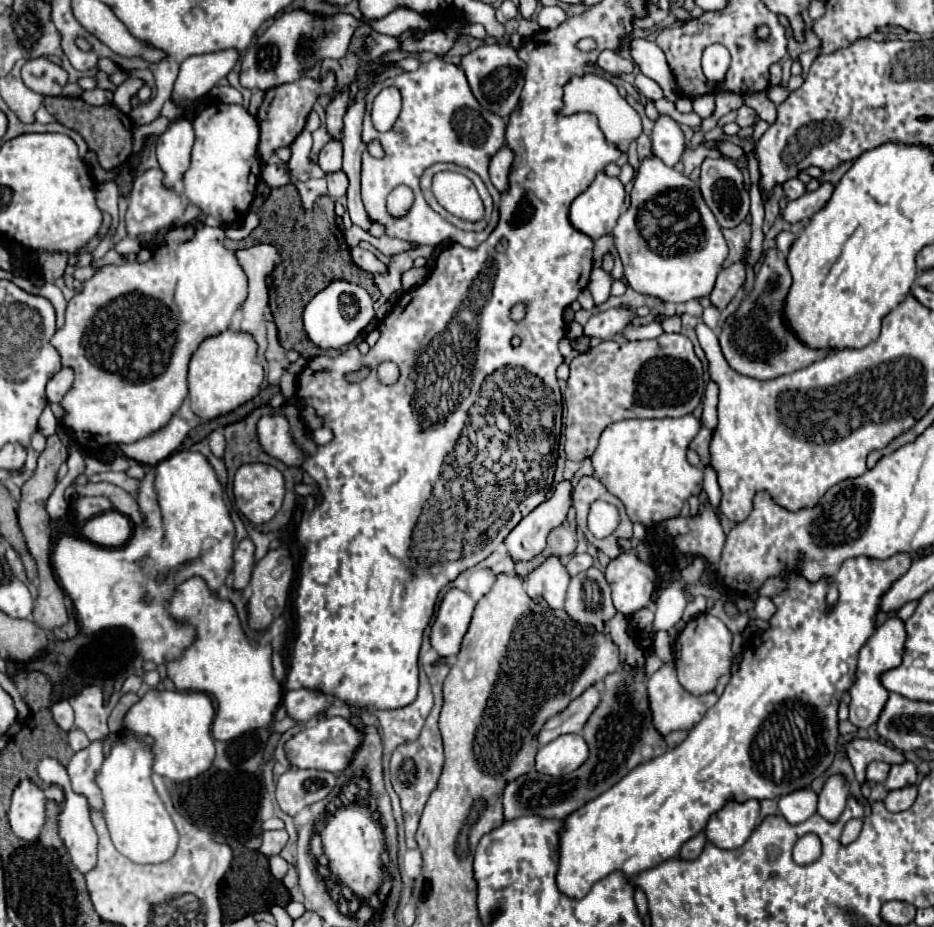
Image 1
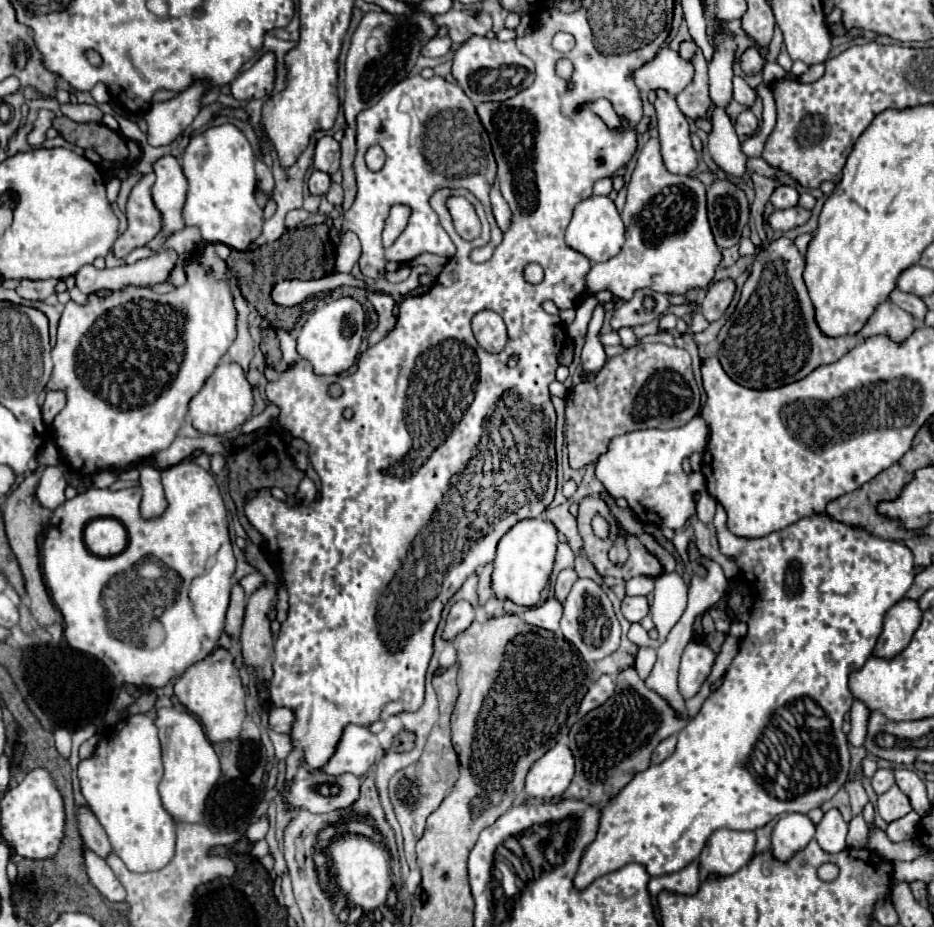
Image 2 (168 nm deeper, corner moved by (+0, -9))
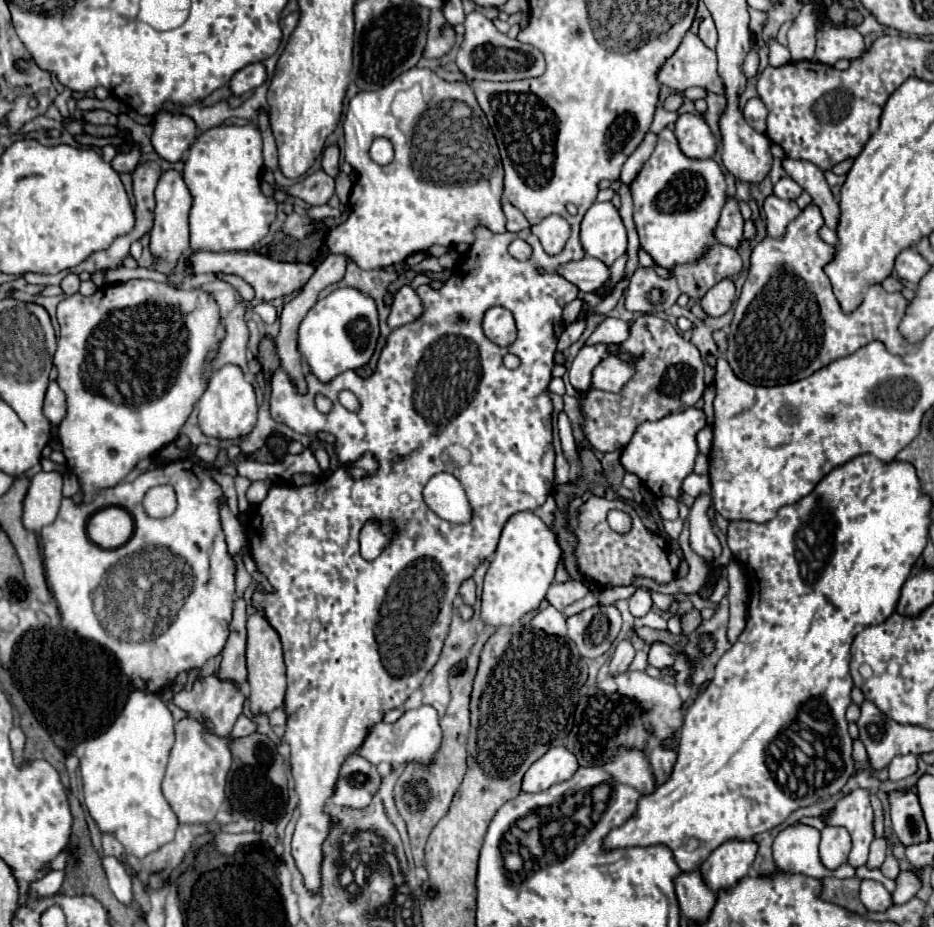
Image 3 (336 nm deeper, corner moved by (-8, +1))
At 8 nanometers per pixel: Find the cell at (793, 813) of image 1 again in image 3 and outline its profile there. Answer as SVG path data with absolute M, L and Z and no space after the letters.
M794 823L782 829L774 839L774 861L776 867L784 873L804 873L810 877L856 877L856 869L852 865L842 865L840 869L828 873L824 865L820 865L818 857L820 831L816 827Z

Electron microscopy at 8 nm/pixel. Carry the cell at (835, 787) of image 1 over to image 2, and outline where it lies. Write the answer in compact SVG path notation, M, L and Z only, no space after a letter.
M830 809L816 825L816 841L826 853L840 853L846 849L848 823L836 809Z

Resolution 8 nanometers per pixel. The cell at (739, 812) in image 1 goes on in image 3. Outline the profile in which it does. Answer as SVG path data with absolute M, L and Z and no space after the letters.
M732 839L722 843L718 849L710 853L710 857L700 867L706 885L712 891L734 887L742 877L748 875L756 851L758 851L756 841Z

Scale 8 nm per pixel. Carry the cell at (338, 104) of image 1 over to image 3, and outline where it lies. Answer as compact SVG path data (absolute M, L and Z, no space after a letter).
M334 143L334 145L328 145L326 149L324 149L324 155L322 155L322 169L328 173L328 175L332 175L332 177L336 177L338 173L340 173L340 163L338 163L338 159L340 159L340 147Z

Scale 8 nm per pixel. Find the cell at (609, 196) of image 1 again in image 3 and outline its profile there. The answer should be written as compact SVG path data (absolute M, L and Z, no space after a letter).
M594 201L580 225L580 243L586 255L612 265L626 253L626 227L612 201Z

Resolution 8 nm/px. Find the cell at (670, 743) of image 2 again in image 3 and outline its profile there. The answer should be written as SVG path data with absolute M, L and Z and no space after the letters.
M652 745L648 757L650 757L650 765L654 769L656 781L664 783L672 771L672 767L674 767L676 749L664 749L664 745Z

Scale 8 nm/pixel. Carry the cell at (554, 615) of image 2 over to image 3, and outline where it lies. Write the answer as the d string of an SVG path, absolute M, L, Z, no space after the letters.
M548 605L534 615L532 627L542 629L552 635L564 635L566 633L566 617L562 615L562 611L552 609L552 605Z

